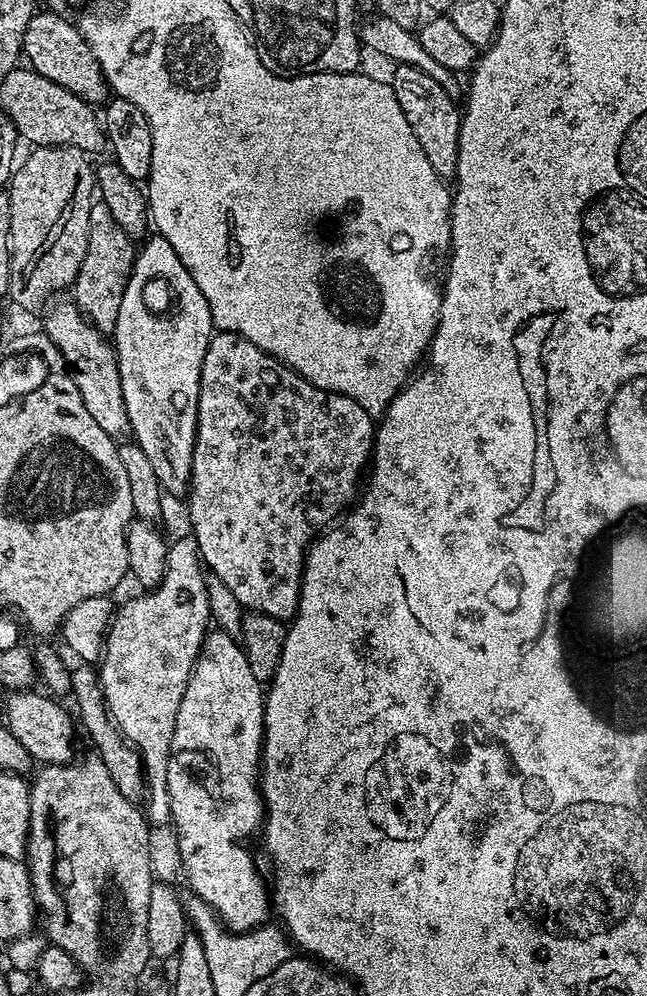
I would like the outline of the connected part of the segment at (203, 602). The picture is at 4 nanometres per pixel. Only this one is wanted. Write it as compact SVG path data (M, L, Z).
M190 535L181 540L171 541L168 549L166 574L157 588L145 591L115 609L108 635L104 642L104 654L98 661L100 688L104 692L104 705L113 724L119 728L124 739L140 753L144 763L146 781L146 819L149 825L167 825L172 819L170 794L166 790L166 766L168 751L174 734L170 718L178 714L182 694L186 694L188 680L196 670L196 662L204 650L210 631L212 614L207 598L206 565L200 559L200 547L196 537Z

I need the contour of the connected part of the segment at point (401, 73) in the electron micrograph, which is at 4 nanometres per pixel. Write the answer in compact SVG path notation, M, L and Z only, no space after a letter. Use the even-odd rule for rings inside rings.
M396 64L393 69L390 83L394 90L394 98L398 98L398 106L402 106L402 114L406 114L406 122L410 122L410 126L418 138L418 146L422 146L422 151L426 153L426 159L429 160L430 166L434 166L434 170L441 178L455 177L458 142L460 141L460 117L462 115L457 101L452 100L450 94L446 94L446 90L442 90L442 86L438 86L438 82L434 82L434 78L430 78L430 74L418 70L414 65Z

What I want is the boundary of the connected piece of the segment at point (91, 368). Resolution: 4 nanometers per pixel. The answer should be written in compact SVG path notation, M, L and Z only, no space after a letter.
M76 310L73 311L73 320L80 328L80 333L70 334L68 332L56 332L52 326L54 320L48 316L44 322L45 328L42 328L43 335L52 340L59 348L60 353L63 354L64 359L68 361L68 367L74 373L74 379L78 390L82 394L82 400L86 402L86 410L90 410L90 418L94 418L94 422L98 422L98 426L102 426L102 430L106 430L106 434L113 438L120 438L123 432L129 431L128 414L126 410L126 398L123 397L122 392L122 374L118 366L118 358L116 357L116 349L110 343L109 337L105 333L97 330L96 326L88 320L83 312Z

